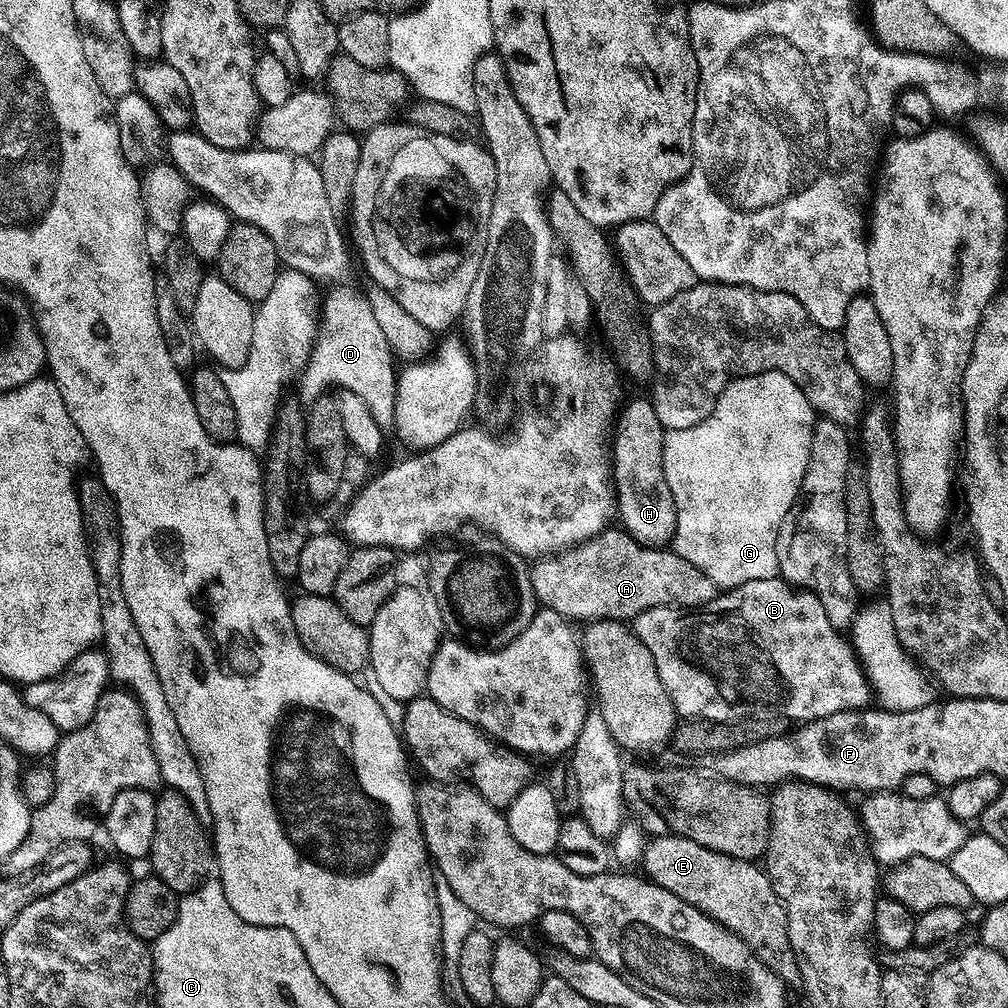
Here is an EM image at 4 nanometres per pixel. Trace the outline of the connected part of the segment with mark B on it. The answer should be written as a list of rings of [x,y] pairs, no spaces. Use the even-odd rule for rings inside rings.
[[[762,578],[740,584],[737,588],[721,591],[709,604],[705,604],[699,610],[651,608],[636,616],[634,631],[642,646],[650,650],[650,658],[654,658],[654,666],[658,666],[658,678],[662,678],[662,686],[666,686],[677,713],[689,720],[711,720],[717,724],[727,724],[743,722],[749,718],[785,716],[790,722],[807,722],[839,712],[863,710],[869,707],[871,700],[868,699],[874,696],[874,689],[851,639],[830,622],[830,618],[826,616],[826,606],[822,606],[820,599],[812,592],[793,586],[783,578]]]

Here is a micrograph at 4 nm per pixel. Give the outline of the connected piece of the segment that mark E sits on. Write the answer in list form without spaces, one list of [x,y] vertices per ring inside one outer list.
[[[652,836],[645,845],[642,853],[644,868],[648,871],[647,879],[658,885],[660,888],[670,890],[682,902],[694,906],[703,916],[709,916],[721,927],[733,933],[757,956],[761,962],[776,975],[779,980],[783,980],[785,985],[799,985],[802,977],[800,975],[800,964],[796,961],[796,955],[790,944],[790,934],[788,933],[788,919],[784,913],[784,903],[778,898],[778,894],[772,885],[772,879],[767,871],[759,863],[742,858],[727,856],[721,852],[710,850],[706,846],[698,846],[690,838],[681,836]]]

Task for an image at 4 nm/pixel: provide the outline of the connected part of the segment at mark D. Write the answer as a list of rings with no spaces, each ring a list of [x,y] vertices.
[[[344,286],[333,287],[336,289],[330,291],[329,294],[327,292],[323,299],[320,330],[313,341],[312,347],[314,348],[300,380],[300,396],[304,402],[312,403],[322,395],[322,391],[327,389],[326,386],[336,384],[339,389],[358,395],[368,406],[378,426],[384,430],[391,429],[395,425],[396,380],[398,377],[392,362],[394,353],[377,323],[367,299],[363,295],[360,297],[356,291],[350,288],[340,287]]]

